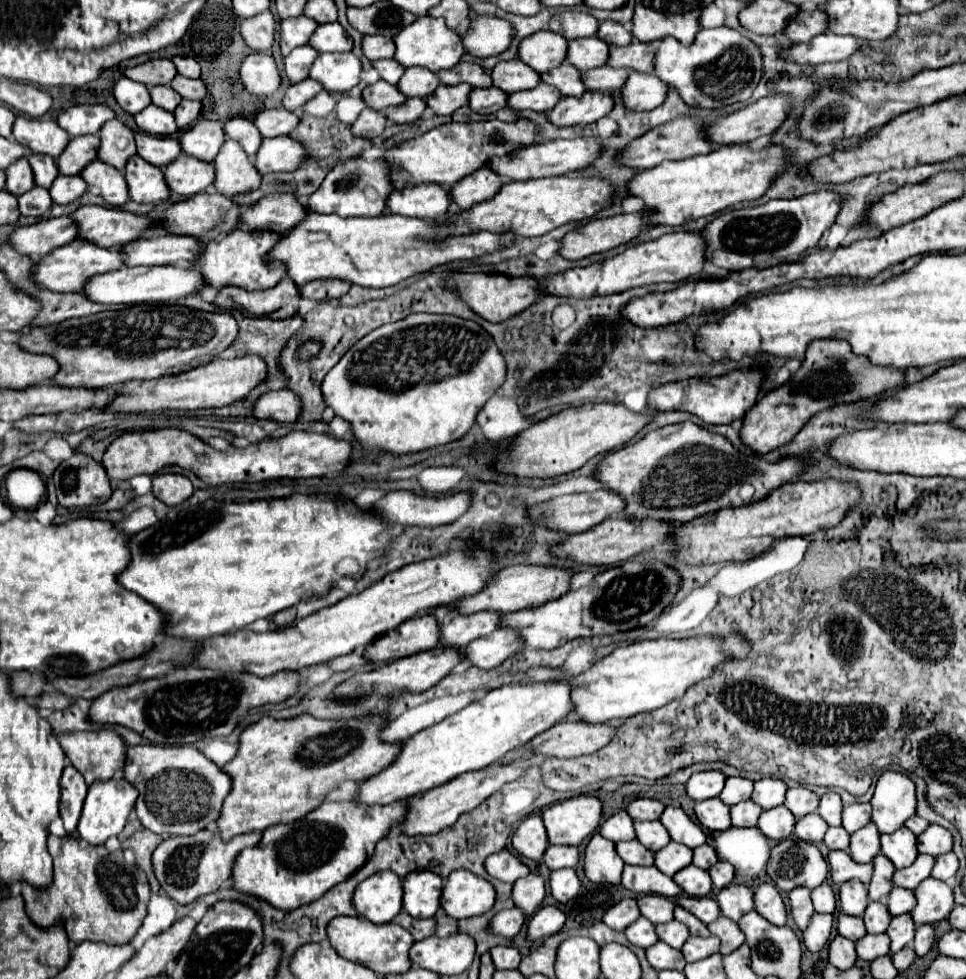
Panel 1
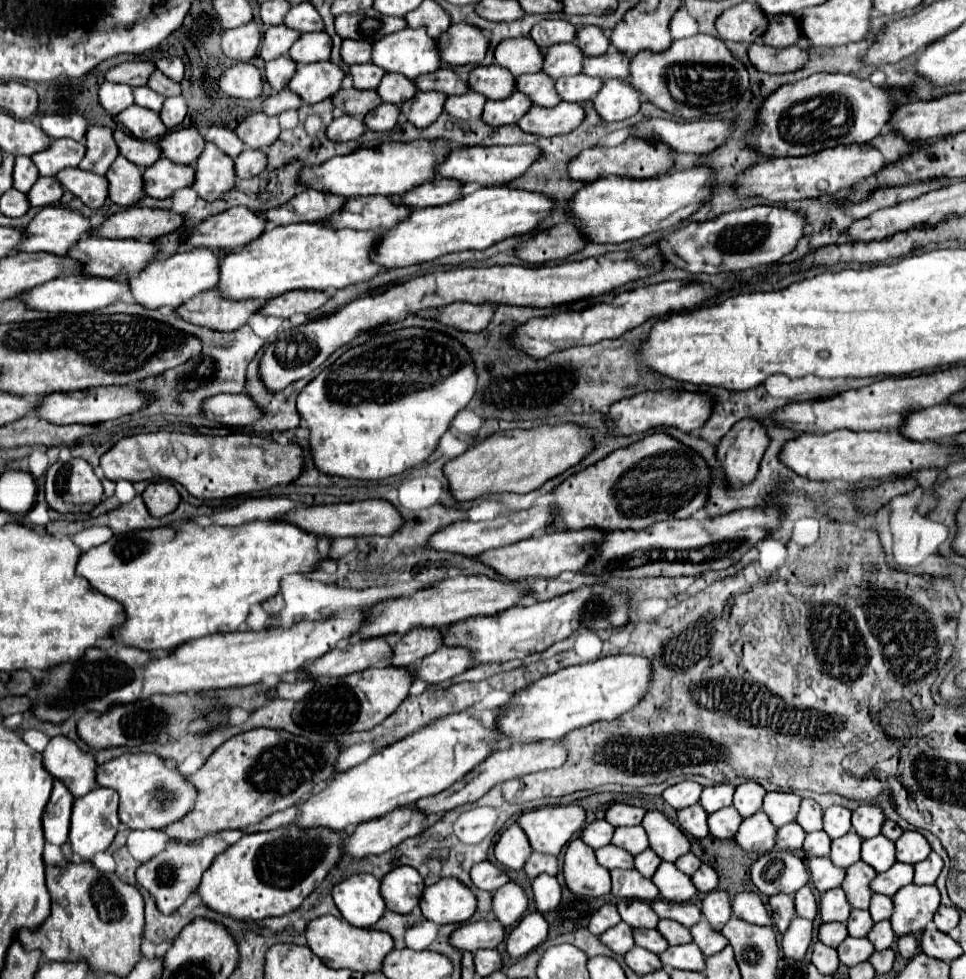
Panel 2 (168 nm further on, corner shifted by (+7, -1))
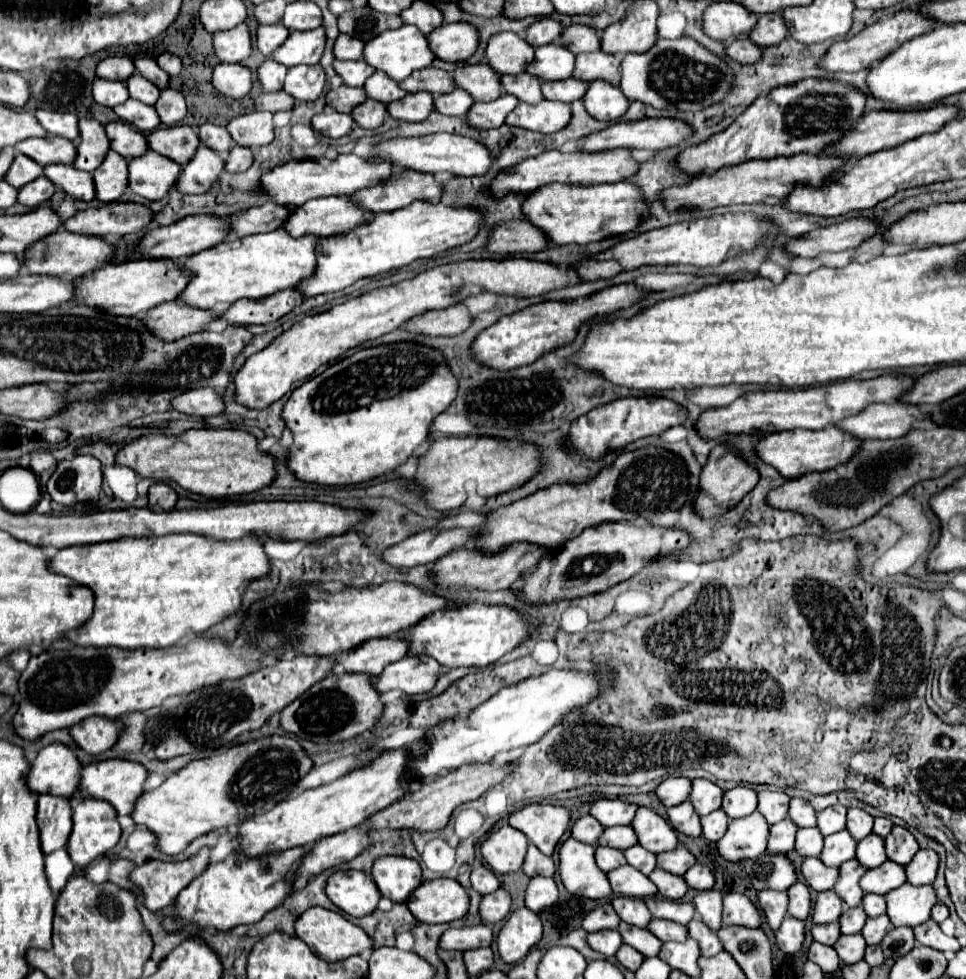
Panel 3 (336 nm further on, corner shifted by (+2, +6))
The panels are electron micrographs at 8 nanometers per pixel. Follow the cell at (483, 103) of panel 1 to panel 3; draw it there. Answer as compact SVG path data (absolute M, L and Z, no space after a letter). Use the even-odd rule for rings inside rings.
M454 88L450 94L442 94L434 98L434 110L442 112L444 116L466 116L470 106L474 104L472 96L466 96L466 92Z

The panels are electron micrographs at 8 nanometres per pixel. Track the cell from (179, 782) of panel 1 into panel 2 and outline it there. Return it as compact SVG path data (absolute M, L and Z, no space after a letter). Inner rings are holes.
M123 753L97 767L97 783L119 793L119 819L131 829L163 829L183 819L197 799L187 777L155 753Z

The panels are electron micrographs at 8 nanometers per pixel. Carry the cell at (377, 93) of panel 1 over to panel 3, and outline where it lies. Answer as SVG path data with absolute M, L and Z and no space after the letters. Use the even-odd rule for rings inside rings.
M340 86L326 94L326 104L336 112L344 112L344 114L350 114L352 108L362 104L364 100L366 100L366 92L362 88L350 88L350 86Z

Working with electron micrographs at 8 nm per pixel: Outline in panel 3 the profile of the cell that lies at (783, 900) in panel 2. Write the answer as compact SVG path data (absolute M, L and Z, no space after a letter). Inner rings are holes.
M762 890L762 892L758 892L758 908L762 910L768 926L776 932L788 910L788 896L786 896L786 892Z

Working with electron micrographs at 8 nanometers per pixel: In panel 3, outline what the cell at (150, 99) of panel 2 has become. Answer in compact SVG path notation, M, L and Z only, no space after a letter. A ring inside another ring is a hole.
M134 72L134 76L130 76L130 80L126 80L126 88L130 92L130 98L146 102L148 106L154 106L160 96L160 90L150 80L140 76L138 72Z

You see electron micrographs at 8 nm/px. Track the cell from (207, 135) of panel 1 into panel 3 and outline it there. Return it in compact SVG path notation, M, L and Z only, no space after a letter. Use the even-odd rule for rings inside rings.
M160 126L146 136L148 148L174 160L176 164L186 164L192 160L200 140L190 126Z

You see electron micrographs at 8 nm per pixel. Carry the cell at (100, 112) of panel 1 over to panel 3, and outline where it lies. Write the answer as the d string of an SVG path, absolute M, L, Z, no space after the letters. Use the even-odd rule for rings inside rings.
M36 110L36 118L48 134L62 136L62 138L68 138L74 144L78 144L78 118L74 114Z

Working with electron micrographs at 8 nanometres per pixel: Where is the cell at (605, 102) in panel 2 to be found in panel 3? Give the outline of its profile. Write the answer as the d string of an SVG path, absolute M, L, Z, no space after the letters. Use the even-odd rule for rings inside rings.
M594 80L588 84L588 90L584 94L584 106L590 116L596 120L618 120L626 114L628 110L628 100L622 94L620 88L604 82L604 80Z

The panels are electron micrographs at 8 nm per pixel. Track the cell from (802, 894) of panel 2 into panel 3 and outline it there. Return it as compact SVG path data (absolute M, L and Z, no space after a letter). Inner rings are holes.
M802 880L788 888L788 914L798 920L806 920L810 914L810 892Z

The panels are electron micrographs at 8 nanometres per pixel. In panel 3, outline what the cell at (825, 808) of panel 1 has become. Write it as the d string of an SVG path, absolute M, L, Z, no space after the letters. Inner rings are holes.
M792 798L792 800L790 800L788 816L790 816L790 820L792 820L798 828L816 826L816 812L814 812L814 808L812 808L806 800L802 800L802 798Z

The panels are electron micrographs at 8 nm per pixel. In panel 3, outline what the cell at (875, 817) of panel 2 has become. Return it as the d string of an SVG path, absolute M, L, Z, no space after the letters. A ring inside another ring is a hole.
M850 808L848 816L846 816L846 830L850 832L850 836L854 836L854 840L862 840L864 836L868 836L872 832L872 824L874 818L860 810L860 808Z

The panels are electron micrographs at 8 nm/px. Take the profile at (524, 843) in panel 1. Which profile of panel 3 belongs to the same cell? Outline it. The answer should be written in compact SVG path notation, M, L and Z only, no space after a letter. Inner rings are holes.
M502 826L482 842L482 858L496 874L512 874L522 868L528 838L512 826Z

